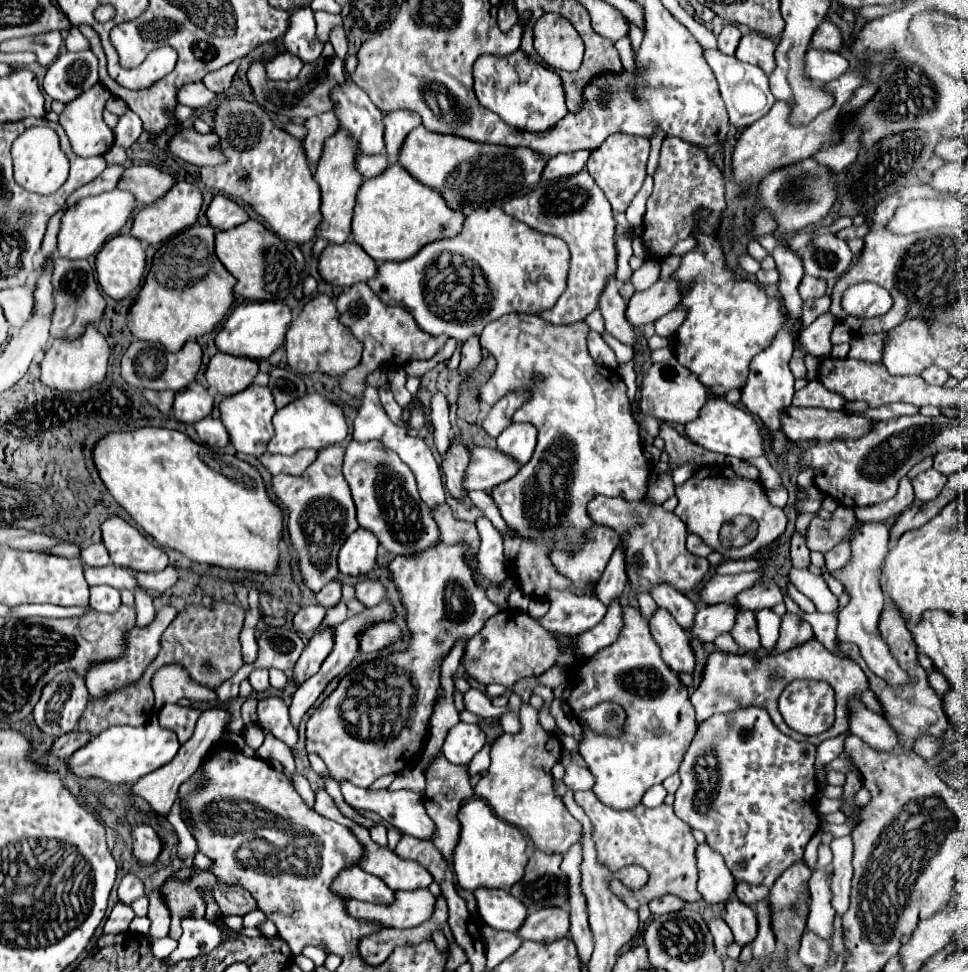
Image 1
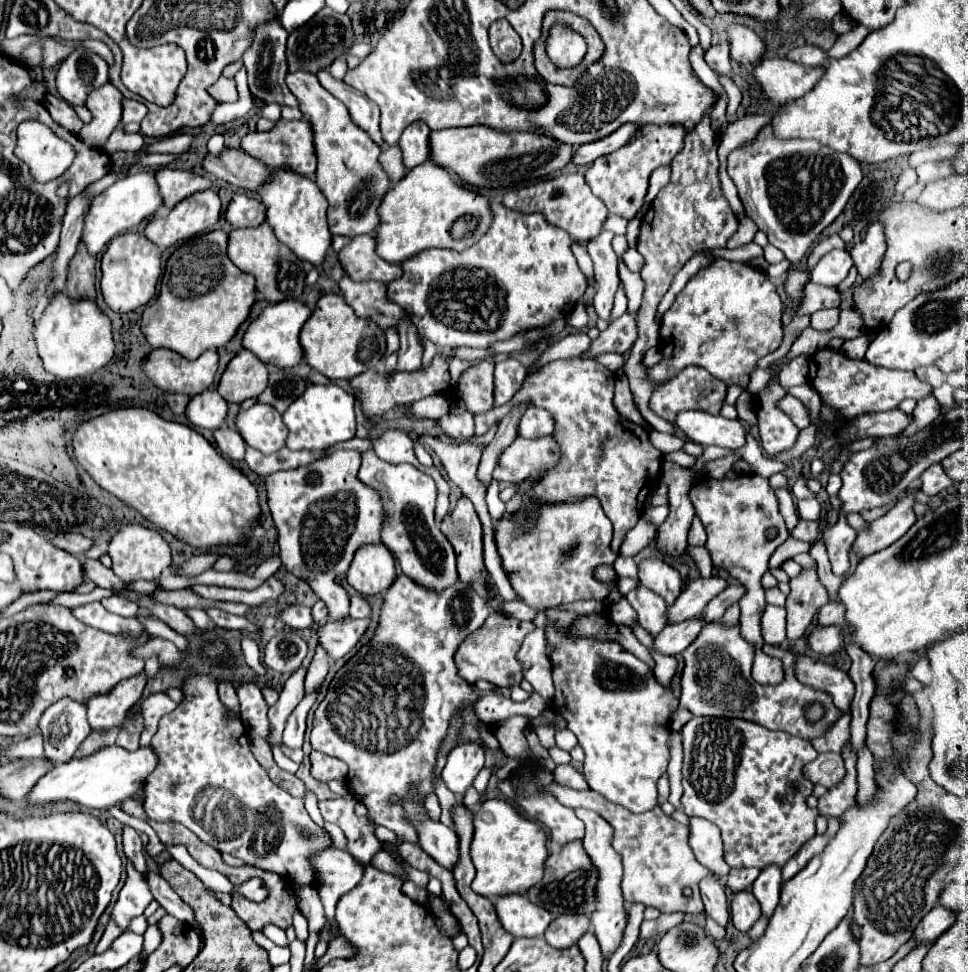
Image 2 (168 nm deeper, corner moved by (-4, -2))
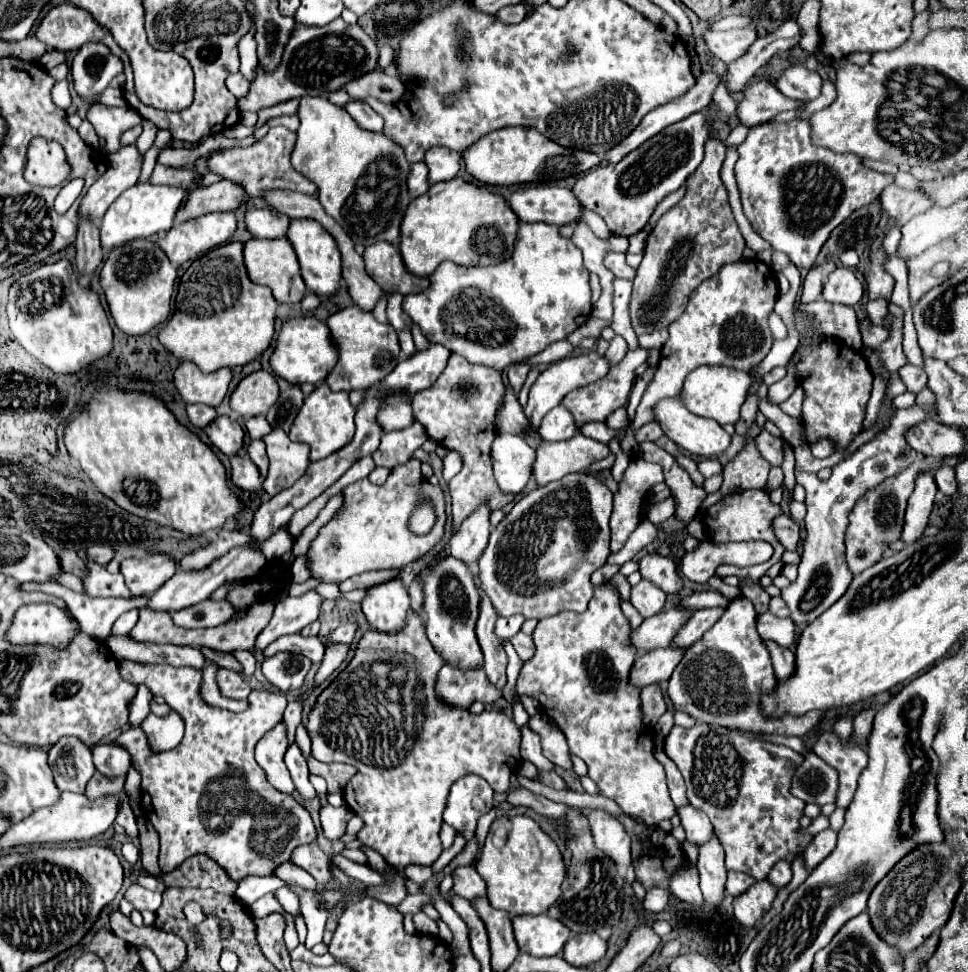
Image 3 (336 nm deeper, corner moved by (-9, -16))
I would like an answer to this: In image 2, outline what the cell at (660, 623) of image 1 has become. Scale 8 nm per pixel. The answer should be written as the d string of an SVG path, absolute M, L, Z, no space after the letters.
M638 586L626 594L626 600L638 614L638 622L654 636L666 626L666 602L664 598L652 594L652 590Z

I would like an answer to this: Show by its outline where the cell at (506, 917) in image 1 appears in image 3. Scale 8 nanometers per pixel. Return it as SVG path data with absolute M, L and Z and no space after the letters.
M547 914L537 916L513 916L515 940L521 952L531 956L555 956L563 950L571 932L559 920Z

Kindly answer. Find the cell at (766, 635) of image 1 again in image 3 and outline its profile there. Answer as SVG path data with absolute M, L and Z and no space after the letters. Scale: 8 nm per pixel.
M765 612L757 618L757 632L763 640L771 640L781 648L789 648L795 642L795 624L789 618L777 618Z

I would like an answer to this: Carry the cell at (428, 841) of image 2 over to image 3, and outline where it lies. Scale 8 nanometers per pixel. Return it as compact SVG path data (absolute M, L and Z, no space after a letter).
M459 866L453 870L453 892L467 900L485 896L485 882L473 866Z

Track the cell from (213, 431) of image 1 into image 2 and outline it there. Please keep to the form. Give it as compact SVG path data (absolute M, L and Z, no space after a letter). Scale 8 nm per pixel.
M220 428L214 432L214 438L218 442L220 452L230 458L230 460L244 460L244 450L246 450L246 442L242 440L242 436L230 428Z

